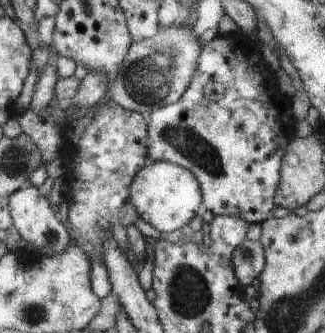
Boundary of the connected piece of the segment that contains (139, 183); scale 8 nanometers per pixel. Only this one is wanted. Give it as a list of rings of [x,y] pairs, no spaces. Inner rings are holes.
[[[149,159],[149,163],[135,178],[132,198],[143,219],[163,233],[173,233],[189,225],[204,205],[202,182],[190,169],[153,159]]]

